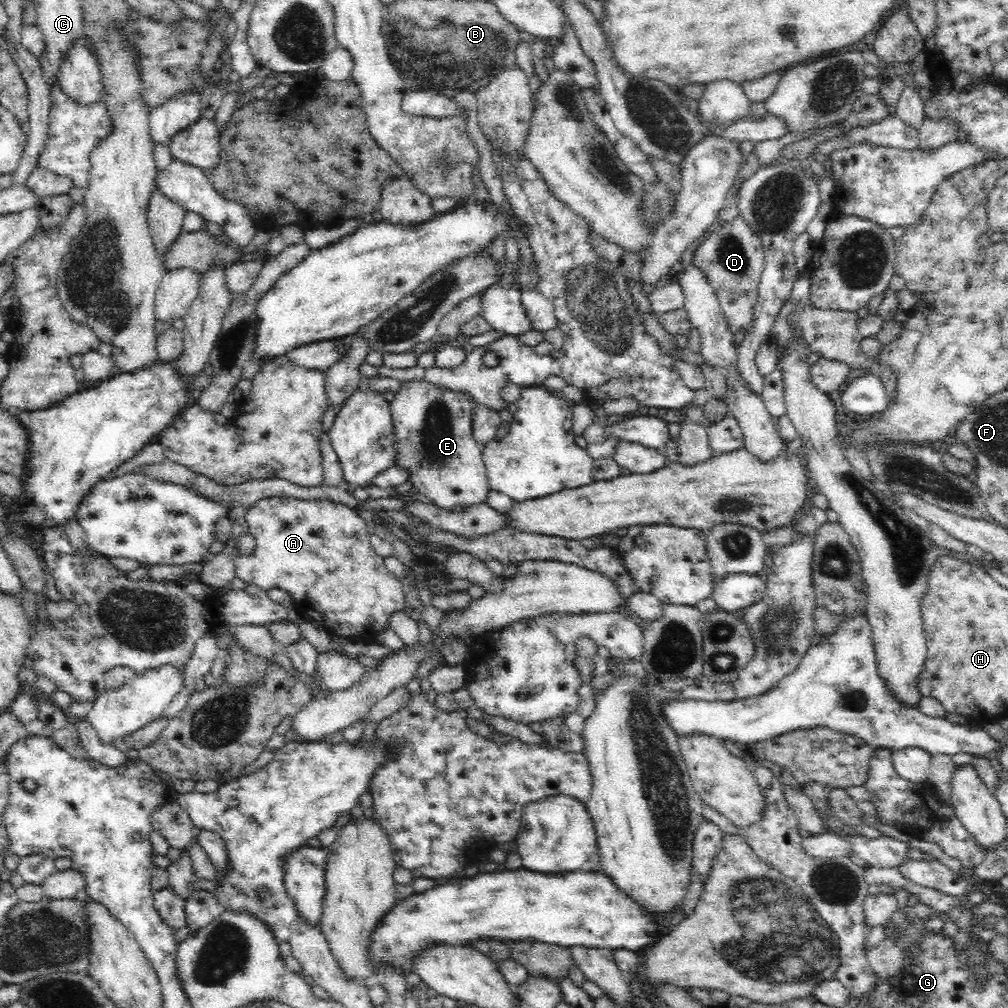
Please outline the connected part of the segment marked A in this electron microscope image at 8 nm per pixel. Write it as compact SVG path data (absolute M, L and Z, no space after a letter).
M279 496L271 498L262 498L254 507L251 507L245 514L246 523L249 527L249 535L255 539L255 551L251 555L241 555L235 557L235 577L242 580L246 586L256 586L262 590L272 590L280 588L286 590L292 597L294 605L299 609L298 613L313 621L319 627L325 627L328 633L334 633L338 636L350 639L355 636L376 636L379 632L389 628L390 615L399 612L405 608L405 597L402 591L402 583L392 573L384 567L384 560L377 555L370 544L370 535L367 532L365 522L360 518L354 509L344 504L329 501L326 499L301 500L293 496Z

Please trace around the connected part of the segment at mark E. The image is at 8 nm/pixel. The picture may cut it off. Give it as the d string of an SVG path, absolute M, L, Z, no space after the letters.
M418 380L402 383L389 403L396 452L394 465L408 473L413 487L436 509L445 512L487 503L491 489L480 444L473 437L471 412L474 402L469 396L438 390Z

